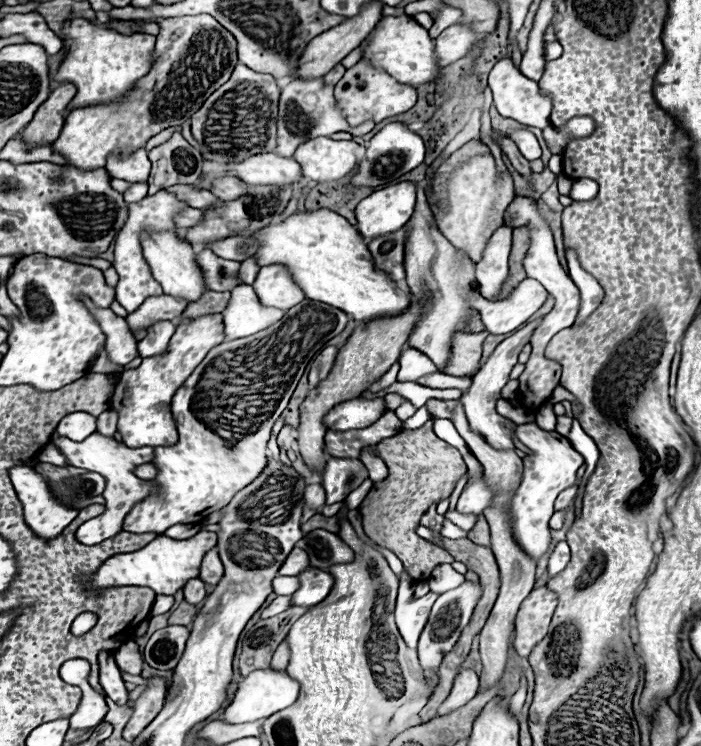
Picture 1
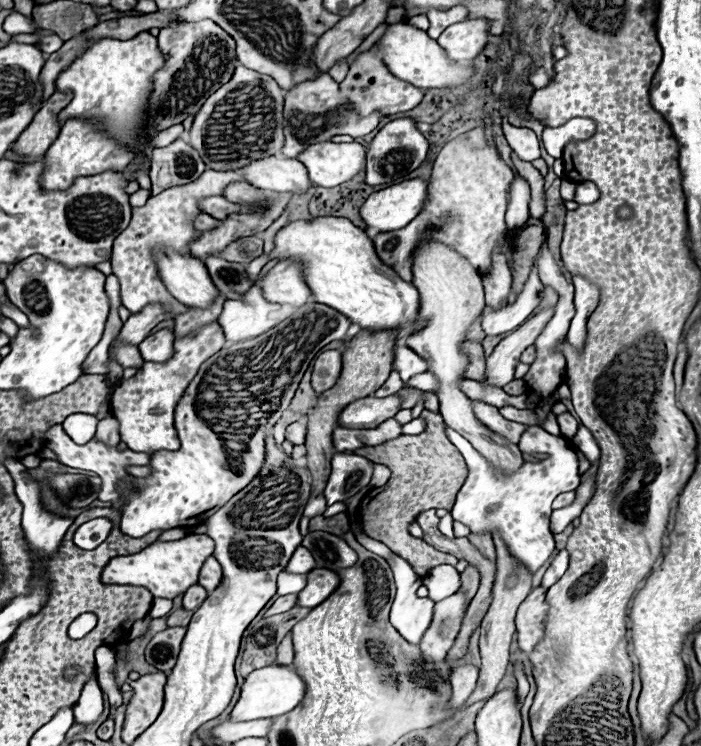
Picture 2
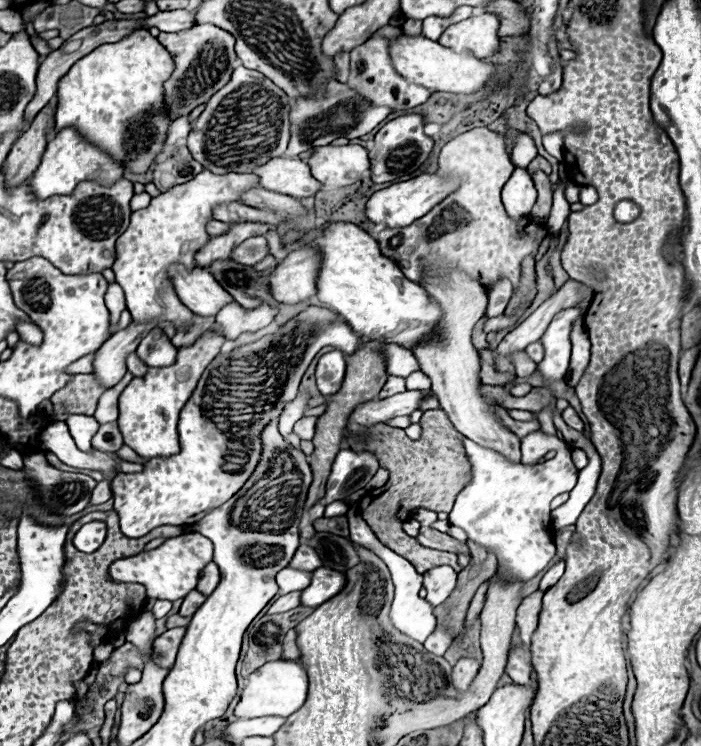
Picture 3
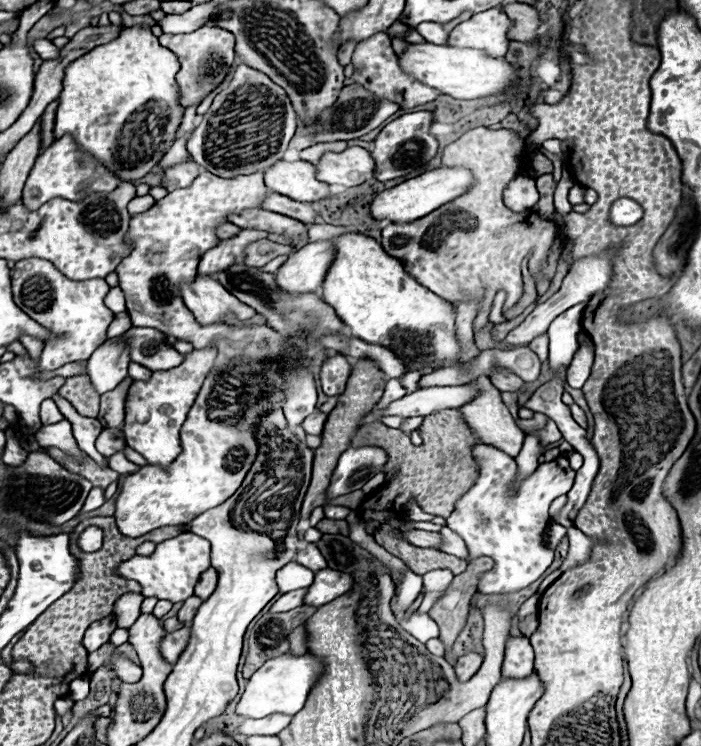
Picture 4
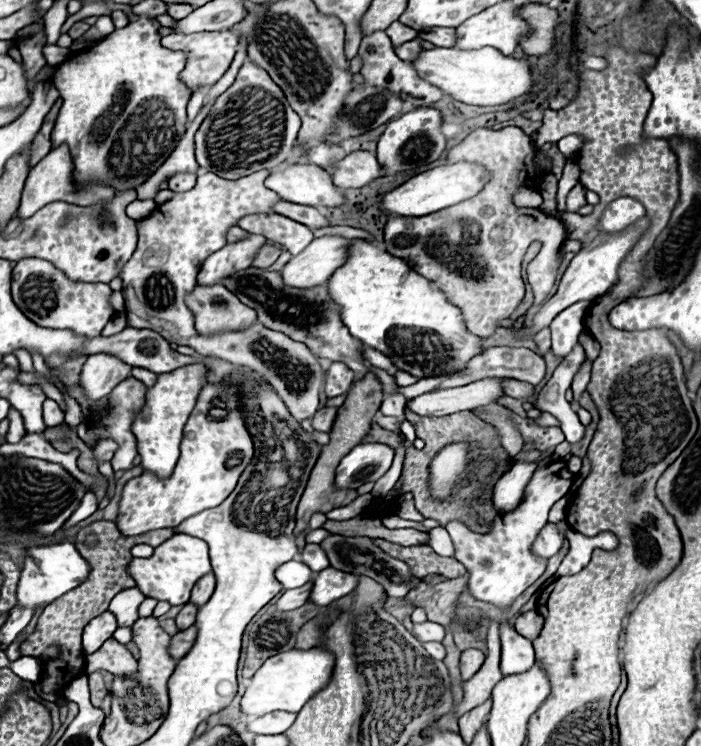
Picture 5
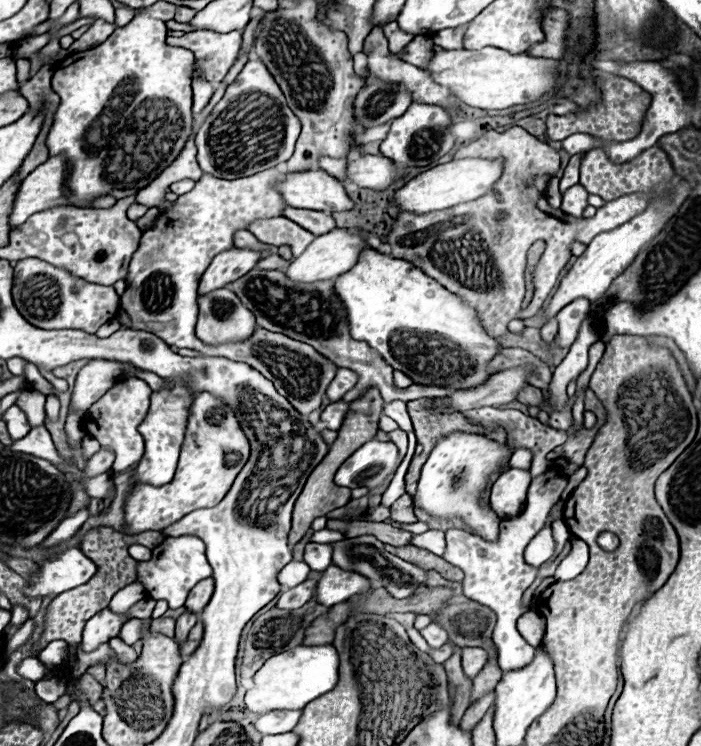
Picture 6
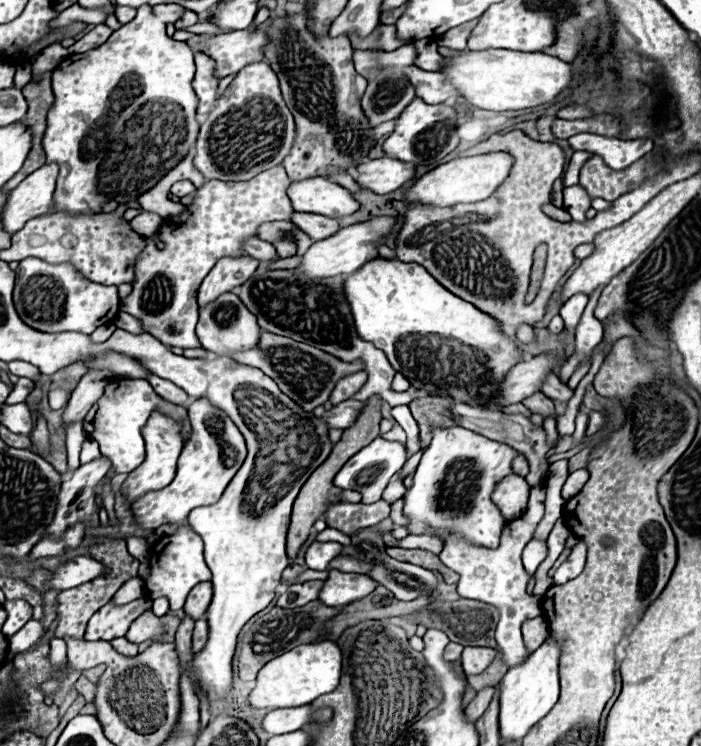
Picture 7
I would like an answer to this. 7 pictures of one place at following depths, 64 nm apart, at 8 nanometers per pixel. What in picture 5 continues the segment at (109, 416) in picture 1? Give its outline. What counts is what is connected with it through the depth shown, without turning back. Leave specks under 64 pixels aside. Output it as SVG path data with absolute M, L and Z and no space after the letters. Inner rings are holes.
M100 440L96 444L96 448L94 448L94 462L96 462L96 466L100 462L110 462L114 452L116 452L116 442L112 442L112 440Z

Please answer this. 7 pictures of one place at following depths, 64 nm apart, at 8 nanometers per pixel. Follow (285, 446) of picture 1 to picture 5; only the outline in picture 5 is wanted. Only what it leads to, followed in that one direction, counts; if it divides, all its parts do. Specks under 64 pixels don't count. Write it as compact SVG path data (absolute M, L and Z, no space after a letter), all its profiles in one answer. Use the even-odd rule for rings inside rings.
M326 406L314 414L314 430L320 432L330 432L334 426L334 420L338 416L338 406Z

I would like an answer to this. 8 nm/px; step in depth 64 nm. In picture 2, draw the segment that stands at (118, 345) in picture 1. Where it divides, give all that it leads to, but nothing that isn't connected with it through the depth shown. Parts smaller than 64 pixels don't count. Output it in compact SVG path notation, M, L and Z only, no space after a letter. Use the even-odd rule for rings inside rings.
M120 346L120 348L116 348L116 360L122 366L126 366L126 368L140 370L144 366L144 360L142 360L138 348L132 348L132 346Z

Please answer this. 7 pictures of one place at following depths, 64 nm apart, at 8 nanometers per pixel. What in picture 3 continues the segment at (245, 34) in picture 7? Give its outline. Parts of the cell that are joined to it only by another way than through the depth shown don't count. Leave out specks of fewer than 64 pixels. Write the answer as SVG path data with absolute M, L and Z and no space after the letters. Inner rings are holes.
M196 24L188 32L160 32L160 44L174 54L176 70L170 80L166 80L166 96L168 96L168 114L172 118L180 118L190 114L196 106L210 100L214 92L218 92L228 80L236 64L234 52L234 36L214 24Z

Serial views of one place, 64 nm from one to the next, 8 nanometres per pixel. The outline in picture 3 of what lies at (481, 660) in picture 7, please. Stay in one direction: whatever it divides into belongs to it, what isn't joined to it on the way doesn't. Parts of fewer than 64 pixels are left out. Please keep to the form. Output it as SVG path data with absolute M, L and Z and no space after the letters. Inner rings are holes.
M460 658L456 666L452 668L452 682L456 684L458 690L468 688L468 684L474 680L476 672L480 668L480 662L476 658Z

